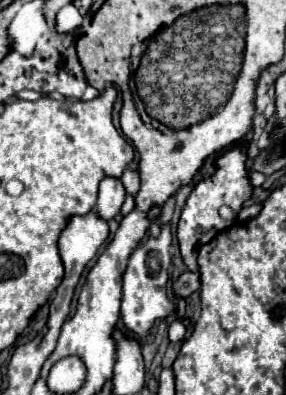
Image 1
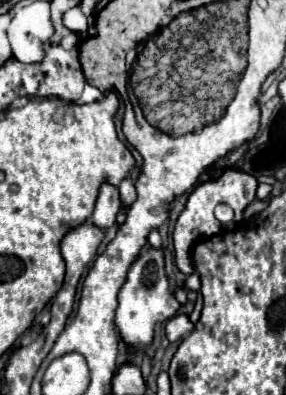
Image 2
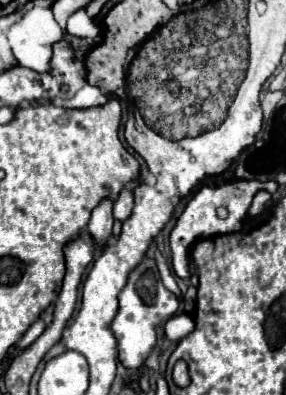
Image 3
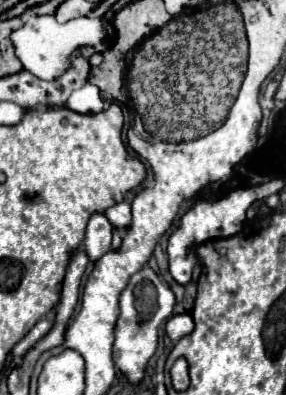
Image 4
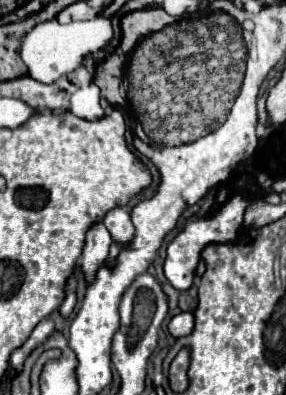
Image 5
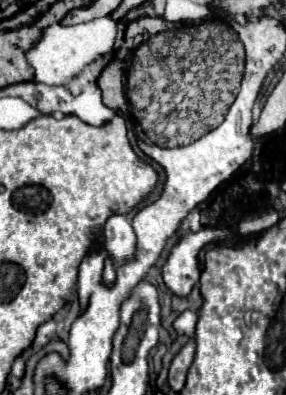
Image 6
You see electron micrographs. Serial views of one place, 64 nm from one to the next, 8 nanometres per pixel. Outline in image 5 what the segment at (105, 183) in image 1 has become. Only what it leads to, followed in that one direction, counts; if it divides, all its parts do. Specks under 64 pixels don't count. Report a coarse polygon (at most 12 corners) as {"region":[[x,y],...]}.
{"region":[[104,224],[86,234],[80,272],[90,284],[104,266],[110,236]]}

